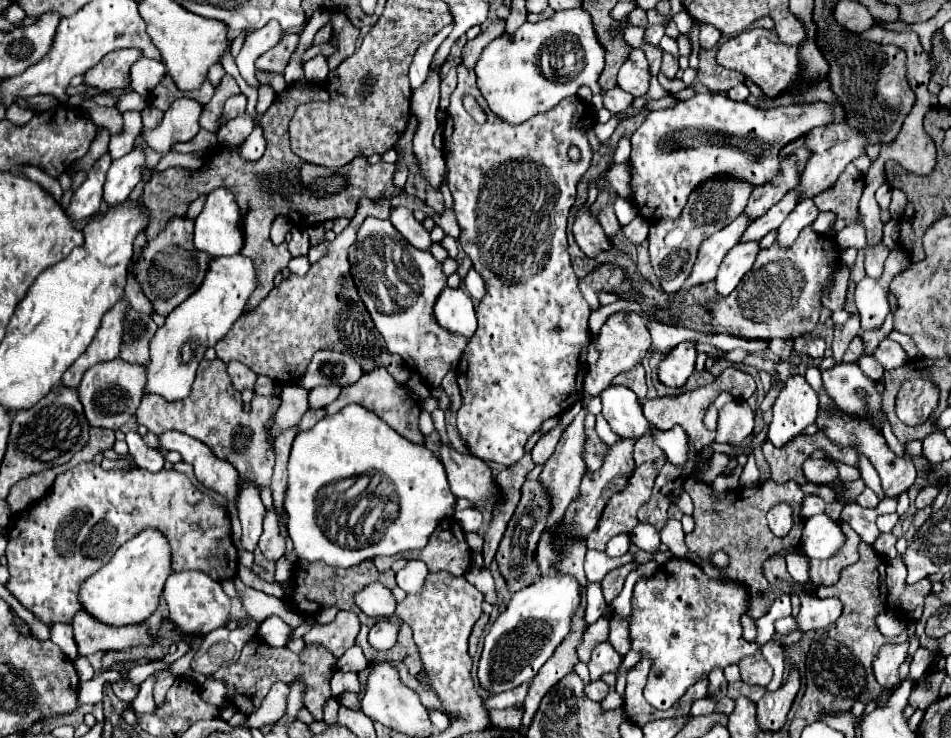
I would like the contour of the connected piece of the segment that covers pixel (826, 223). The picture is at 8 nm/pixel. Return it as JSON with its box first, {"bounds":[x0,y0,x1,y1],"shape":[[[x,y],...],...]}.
{"bounds":[812,212,836,234],"shape":[[[820,212],[818,214],[818,218],[814,220],[814,224],[812,224],[812,228],[818,232],[818,234],[836,234],[836,230],[834,230],[834,220],[836,220],[836,216],[832,214],[832,212]]]}

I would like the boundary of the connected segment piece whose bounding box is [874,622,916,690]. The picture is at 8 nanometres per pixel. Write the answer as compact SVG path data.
M910 622L907 630L907 642L898 644L898 646L886 644L886 646L880 648L878 658L874 660L874 674L876 674L876 680L882 686L888 686L888 688L894 690L900 684L900 680L898 680L898 666L904 662L904 658L908 654L909 642L915 631L915 622Z

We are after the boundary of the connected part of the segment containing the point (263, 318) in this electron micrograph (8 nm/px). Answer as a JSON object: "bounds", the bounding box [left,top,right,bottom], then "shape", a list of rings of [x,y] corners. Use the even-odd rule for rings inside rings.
{"bounds":[214,198,408,386],"shape":[[[390,198],[378,200],[378,204],[374,204],[374,200],[360,200],[358,212],[350,220],[348,228],[336,236],[328,256],[314,262],[304,276],[290,274],[256,308],[240,316],[230,334],[214,346],[216,356],[226,364],[238,360],[252,368],[256,374],[270,374],[276,384],[288,386],[298,384],[312,356],[326,348],[352,356],[364,372],[372,372],[374,368],[384,366],[394,376],[394,380],[398,380],[398,384],[404,384],[408,380],[408,368],[400,356],[386,352],[386,342],[374,328],[370,314],[366,312],[366,306],[356,292],[348,262],[348,248],[354,244],[362,220],[368,216],[388,218],[390,212]]]}

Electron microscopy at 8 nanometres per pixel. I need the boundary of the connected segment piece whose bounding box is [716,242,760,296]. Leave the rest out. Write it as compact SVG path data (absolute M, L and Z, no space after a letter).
M738 242L720 264L716 276L716 292L722 296L730 294L740 284L742 276L754 266L758 252L760 252L760 242Z

